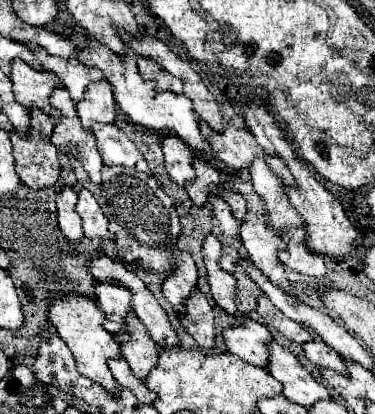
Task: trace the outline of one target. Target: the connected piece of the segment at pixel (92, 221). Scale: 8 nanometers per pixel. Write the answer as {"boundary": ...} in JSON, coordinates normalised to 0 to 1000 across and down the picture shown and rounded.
{"boundary":[[[229,454],[208,464],[203,512],[219,527],[219,551],[224,551],[229,575],[283,575],[288,570],[288,527],[272,517],[245,464],[235,464]]]}

